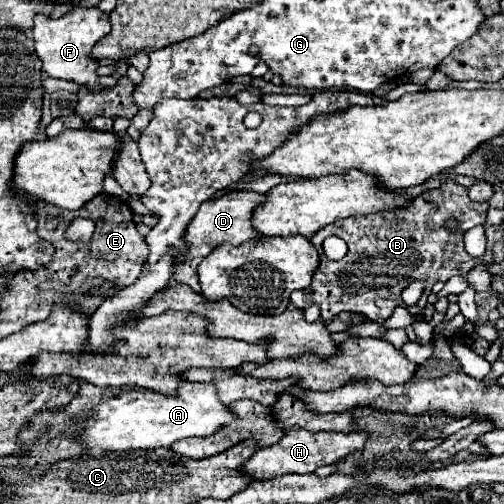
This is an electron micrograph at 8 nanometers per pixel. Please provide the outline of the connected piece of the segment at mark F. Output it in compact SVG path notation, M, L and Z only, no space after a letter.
M88 7L88 9L74 9L60 19L50 19L46 15L36 15L34 17L34 27L32 27L32 37L34 37L34 47L38 57L42 59L42 69L50 77L66 79L66 81L76 81L80 85L86 85L92 91L98 91L102 87L112 87L116 85L114 77L98 77L98 61L90 57L90 49L94 47L96 41L100 41L104 35L108 35L112 29L110 17L106 11L98 7Z

